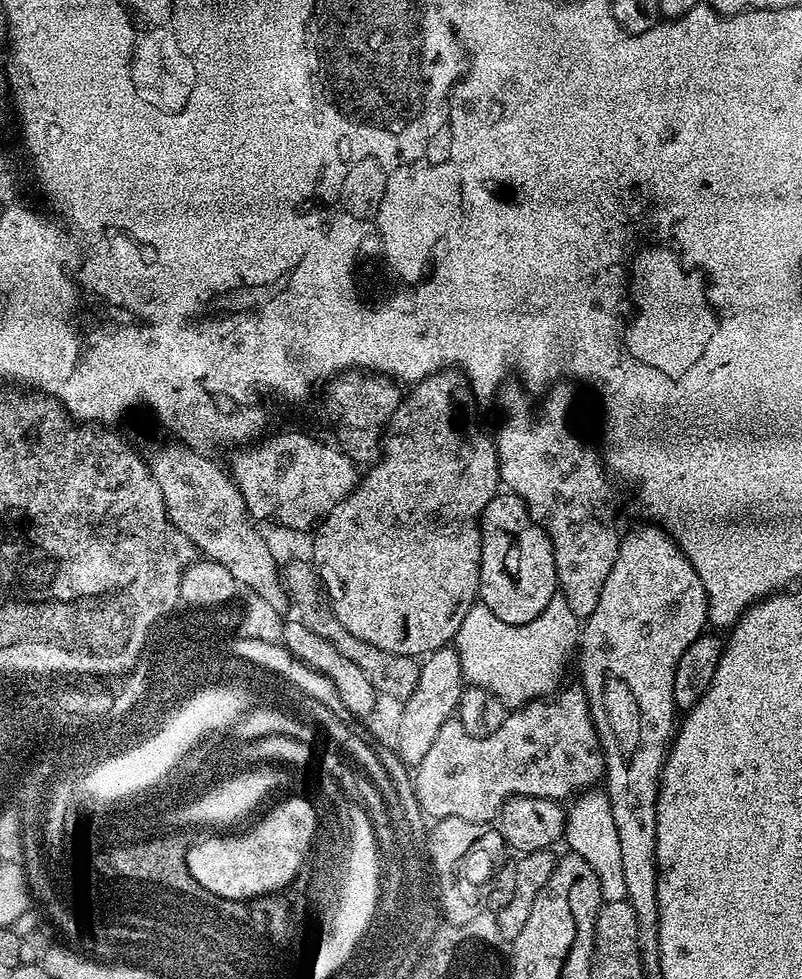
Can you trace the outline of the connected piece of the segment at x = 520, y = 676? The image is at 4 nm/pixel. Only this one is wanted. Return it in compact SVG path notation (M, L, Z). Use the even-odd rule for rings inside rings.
M557 594L550 598L546 610L542 610L534 622L525 624L507 624L486 605L473 604L458 630L454 647L460 655L463 679L471 687L486 690L505 706L519 706L529 700L547 697L557 687L556 667L568 643L571 640L573 643L577 636L578 617L570 606L566 606L566 598Z

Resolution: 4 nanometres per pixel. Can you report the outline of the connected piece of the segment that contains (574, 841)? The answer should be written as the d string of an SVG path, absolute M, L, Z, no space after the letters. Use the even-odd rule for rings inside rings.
M585 790L571 801L572 809L566 812L567 824L563 835L573 853L586 861L600 880L600 895L605 901L620 902L625 899L622 878L622 858L618 846L618 832L614 826L614 816L610 810L608 793L604 790Z

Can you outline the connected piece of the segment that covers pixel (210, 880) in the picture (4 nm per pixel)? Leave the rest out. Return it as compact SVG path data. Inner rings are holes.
M296 796L284 800L265 820L258 821L241 836L212 834L192 845L189 873L195 873L207 890L227 896L248 896L260 892L260 888L276 888L276 884L284 884L292 876L309 836L317 830L318 815L311 799Z

